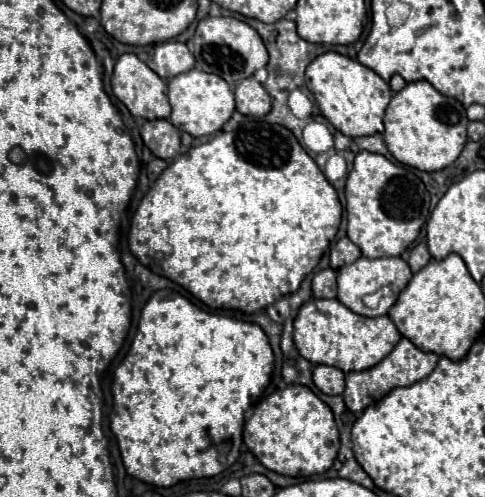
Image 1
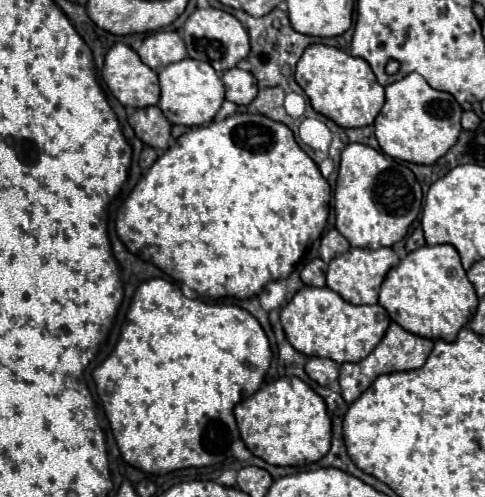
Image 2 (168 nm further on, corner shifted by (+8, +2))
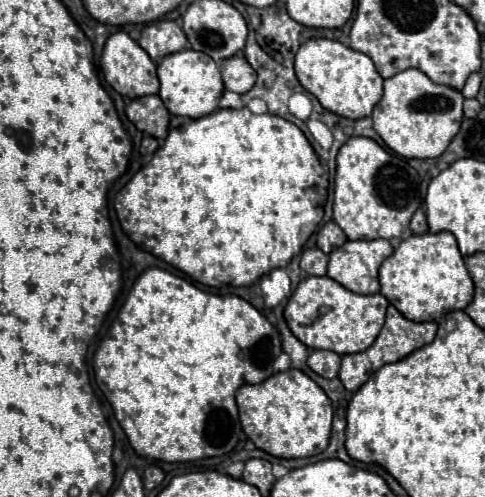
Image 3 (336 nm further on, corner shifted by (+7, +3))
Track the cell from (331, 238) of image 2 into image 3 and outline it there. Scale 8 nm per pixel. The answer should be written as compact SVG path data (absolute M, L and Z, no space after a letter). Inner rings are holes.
M335 221L325 223L317 233L317 247L323 253L331 253L333 249L341 247L345 241L347 241L347 237L345 237L345 233L341 231L341 227Z

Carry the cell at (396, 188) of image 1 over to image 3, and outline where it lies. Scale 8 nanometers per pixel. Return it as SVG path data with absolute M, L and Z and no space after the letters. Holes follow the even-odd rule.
M351 137L337 153L337 175L335 175L335 195L333 195L333 219L345 231L347 239L399 239L409 227L409 221L417 207L421 205L419 175L417 171L399 155L389 153L379 143L369 137Z

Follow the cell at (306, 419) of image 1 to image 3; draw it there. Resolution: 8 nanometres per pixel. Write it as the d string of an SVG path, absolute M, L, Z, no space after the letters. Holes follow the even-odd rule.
M287 369L257 385L243 385L237 391L239 419L245 435L263 451L293 459L319 455L329 445L333 407L325 391L303 371Z

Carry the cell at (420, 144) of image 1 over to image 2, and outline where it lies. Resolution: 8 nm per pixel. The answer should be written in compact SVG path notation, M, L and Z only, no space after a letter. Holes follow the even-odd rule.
M412 72L386 86L386 102L376 116L374 128L384 154L412 164L434 164L456 144L456 138L462 132L460 116L462 108L452 94L430 88L420 74Z

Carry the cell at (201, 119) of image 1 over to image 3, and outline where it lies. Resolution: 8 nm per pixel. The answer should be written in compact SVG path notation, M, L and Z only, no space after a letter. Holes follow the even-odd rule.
M181 49L177 53L165 55L157 67L157 75L161 81L161 89L159 89L161 101L165 103L169 113L181 117L193 119L213 113L219 107L219 97L225 91L217 63L209 55L193 49Z

